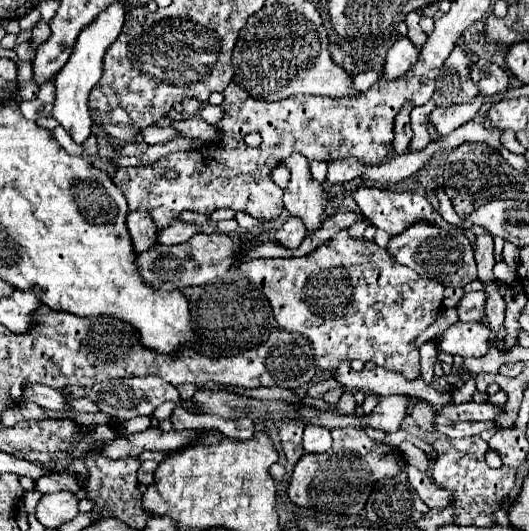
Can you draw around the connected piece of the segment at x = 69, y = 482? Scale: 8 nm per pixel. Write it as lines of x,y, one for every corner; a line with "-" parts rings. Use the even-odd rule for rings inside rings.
47,474
47,476
41,476
35,484
37,484
35,488
43,494
59,492
59,490
77,492
81,488
81,482
77,482
77,478
73,478
73,474

